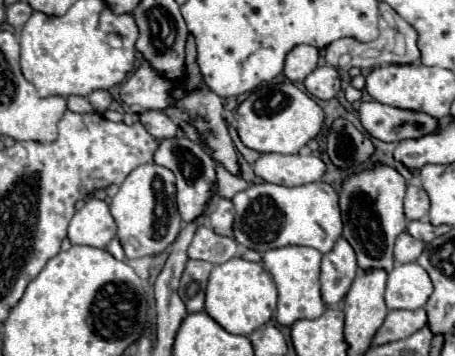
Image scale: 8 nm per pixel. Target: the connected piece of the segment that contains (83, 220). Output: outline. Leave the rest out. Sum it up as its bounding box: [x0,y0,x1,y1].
[67,199,117,249]

